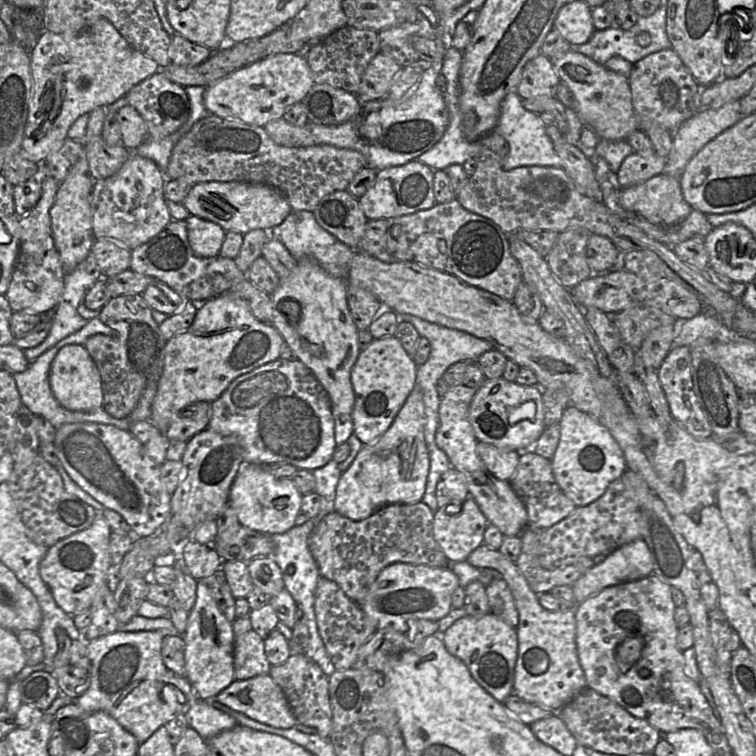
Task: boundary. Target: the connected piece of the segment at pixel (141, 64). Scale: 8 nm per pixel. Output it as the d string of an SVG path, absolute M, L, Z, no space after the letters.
M105 18L96 20L85 32L77 36L61 36L54 32L44 30L39 34L34 49L30 52L31 73L32 73L32 94L29 103L28 118L25 126L25 133L22 148L29 154L29 159L42 164L46 158L57 149L68 138L68 130L78 117L83 114L90 114L97 107L108 106L119 98L125 96L132 87L147 79L159 71L160 66L155 60L134 49L117 31L114 25Z

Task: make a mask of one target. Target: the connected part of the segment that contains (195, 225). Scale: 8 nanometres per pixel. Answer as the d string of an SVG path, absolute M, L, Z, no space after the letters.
M190 215L186 220L188 241L193 253L201 258L219 255L226 231L217 223Z

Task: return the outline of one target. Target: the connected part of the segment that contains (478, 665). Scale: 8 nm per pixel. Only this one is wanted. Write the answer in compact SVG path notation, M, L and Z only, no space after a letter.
M493 613L465 615L442 635L447 650L461 659L472 677L496 700L504 703L513 693L514 670L518 657L516 629Z

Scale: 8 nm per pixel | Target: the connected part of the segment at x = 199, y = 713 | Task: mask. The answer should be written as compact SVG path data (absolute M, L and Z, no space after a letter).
M200 698L190 706L184 716L188 725L206 741L238 725L232 716Z

